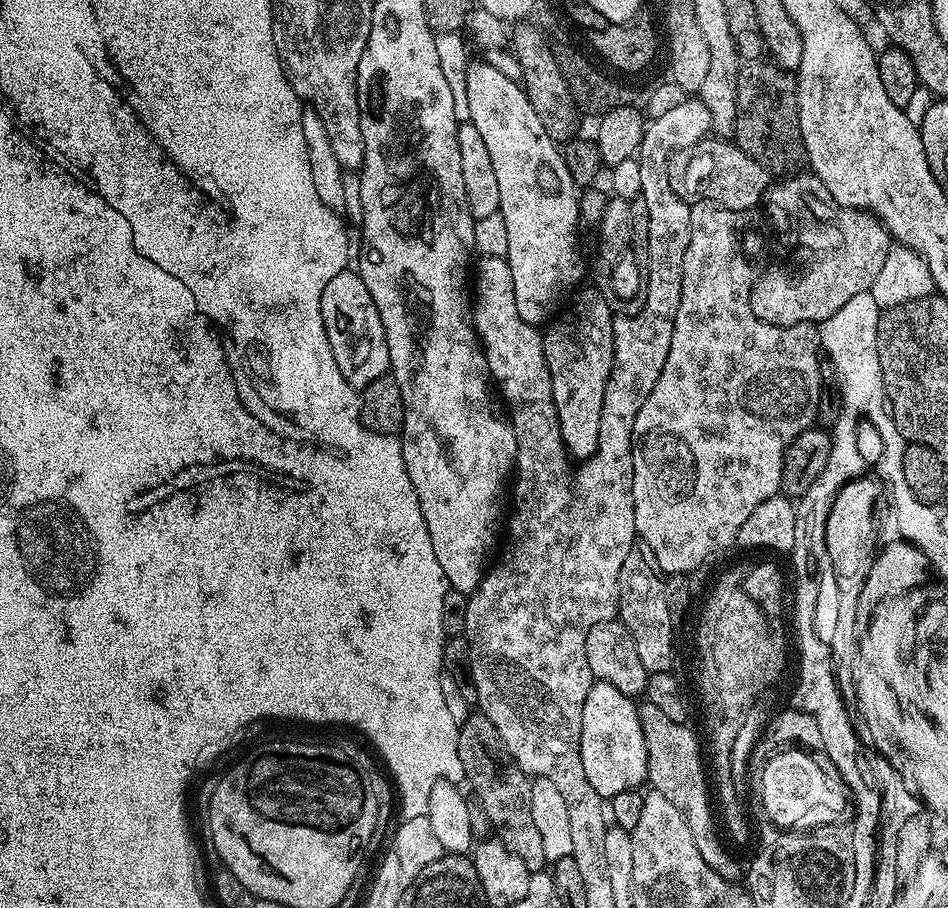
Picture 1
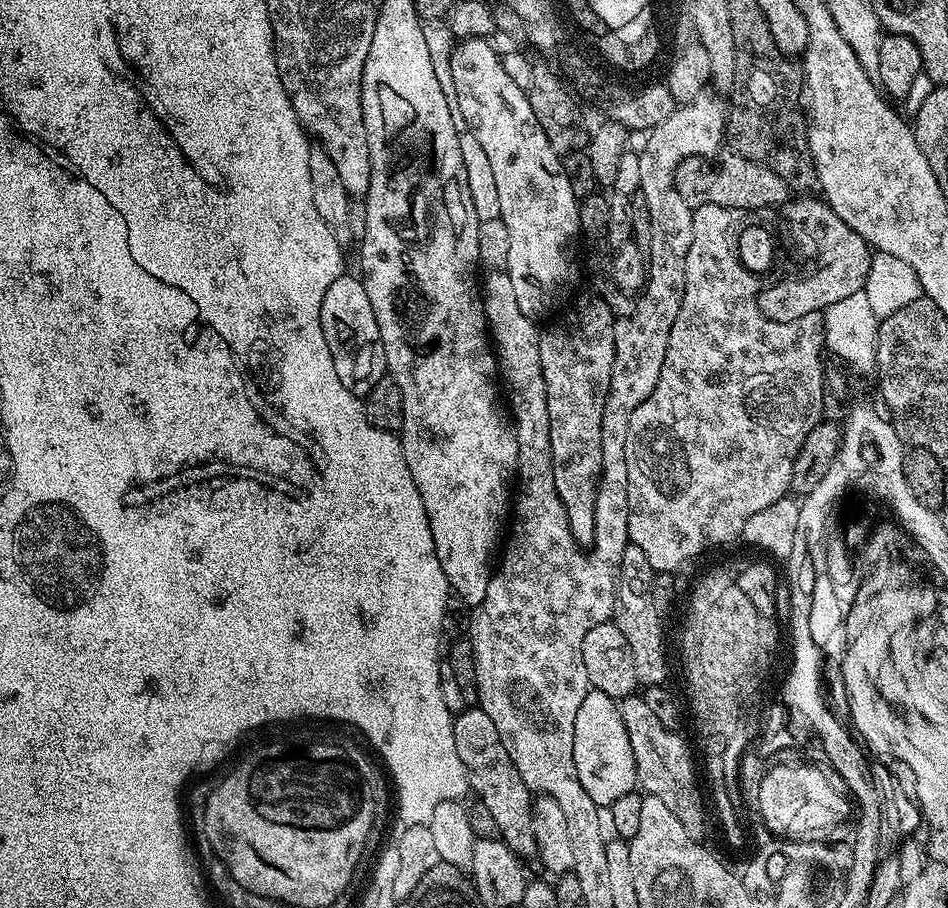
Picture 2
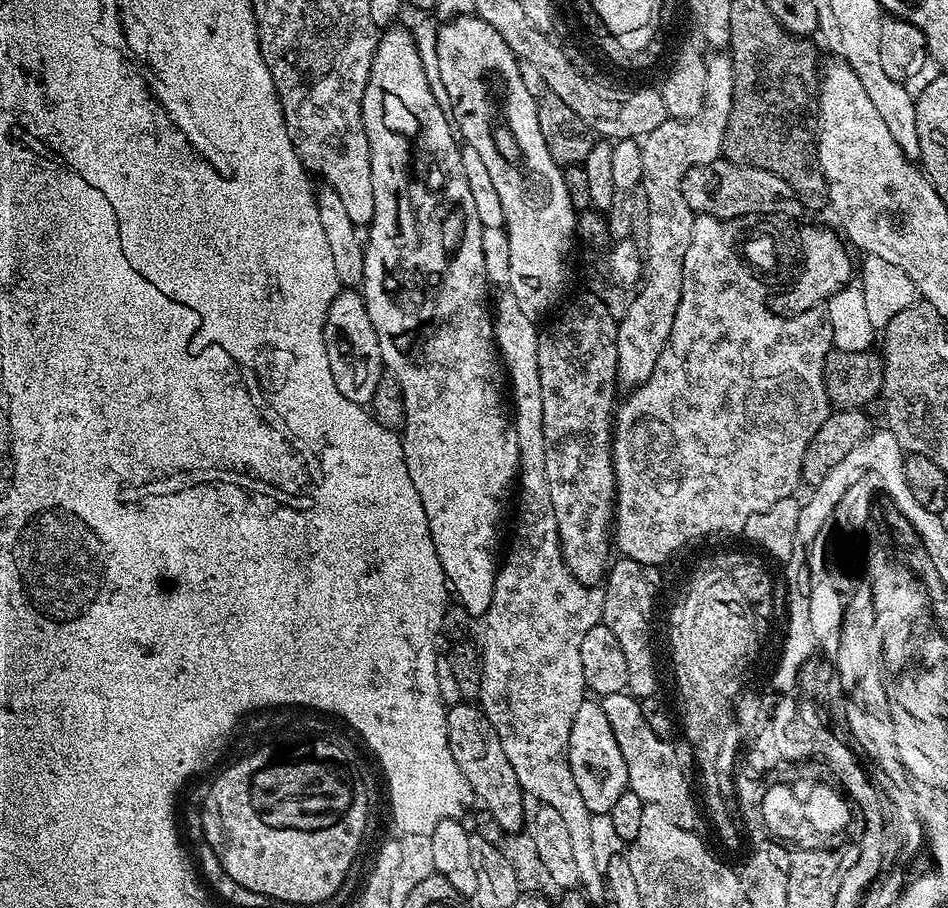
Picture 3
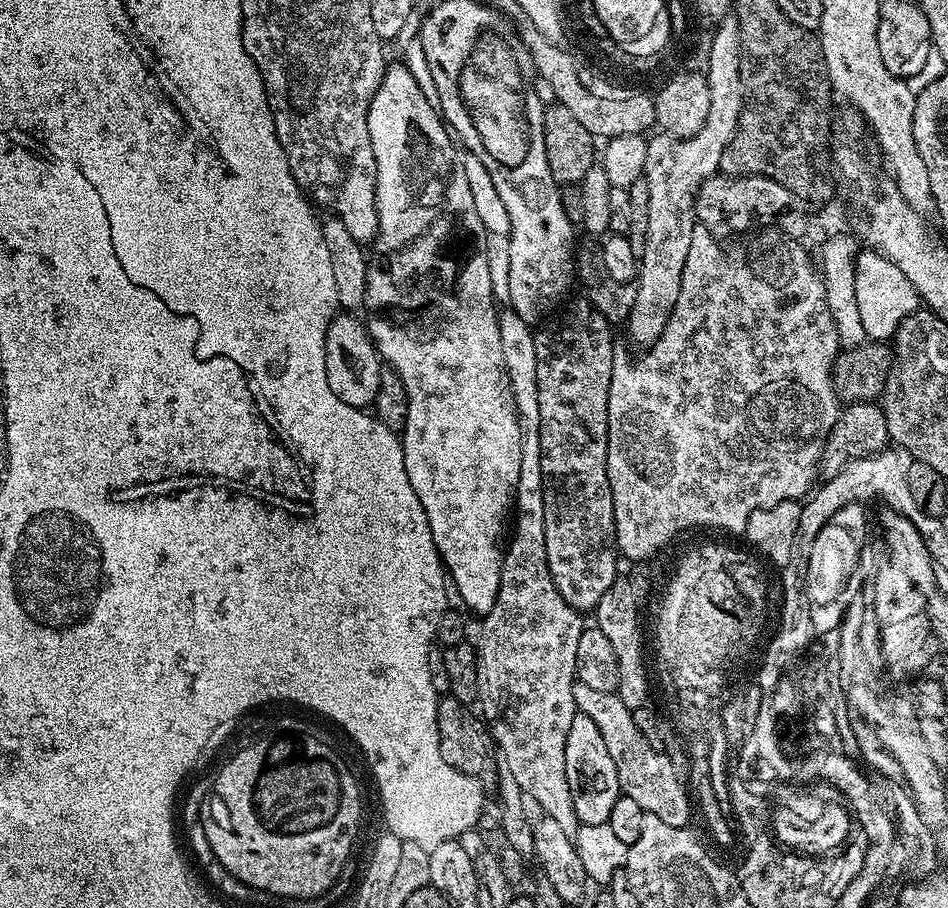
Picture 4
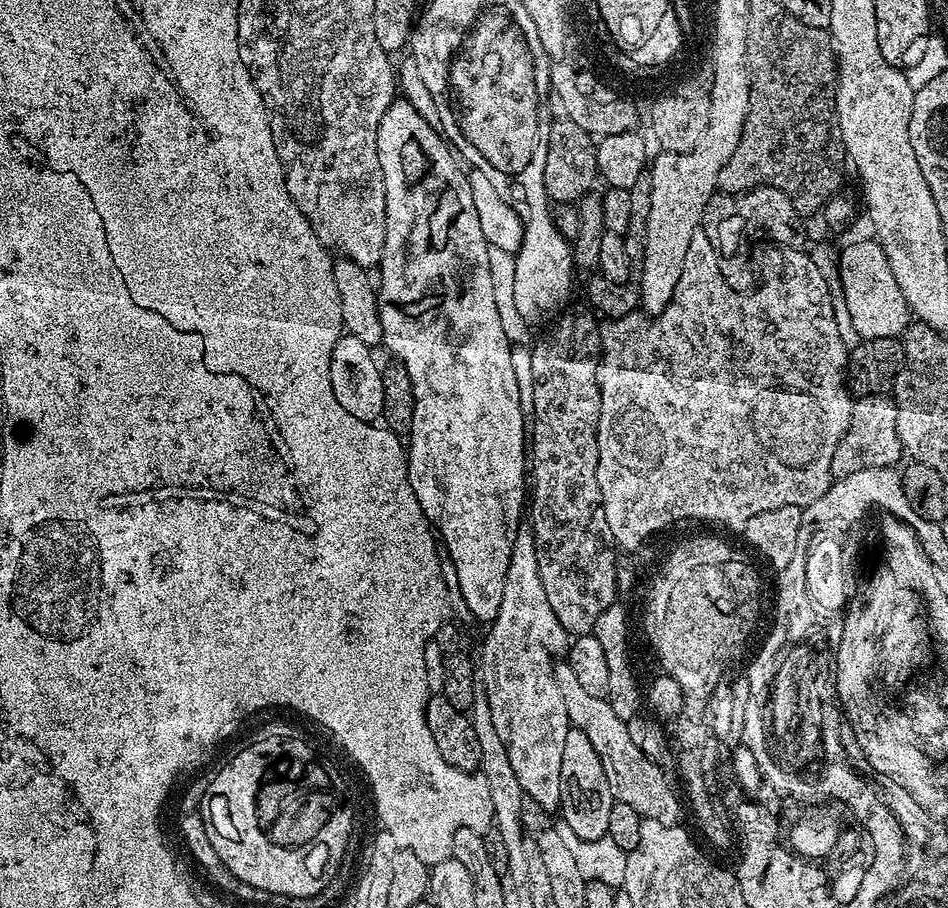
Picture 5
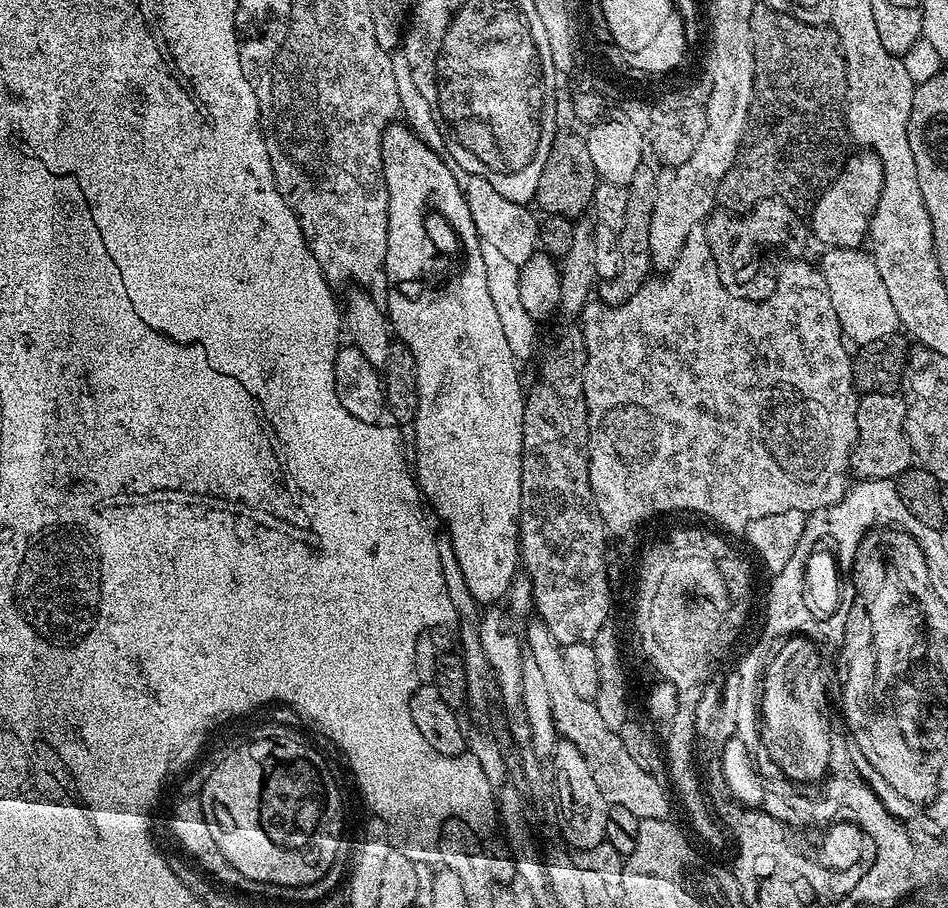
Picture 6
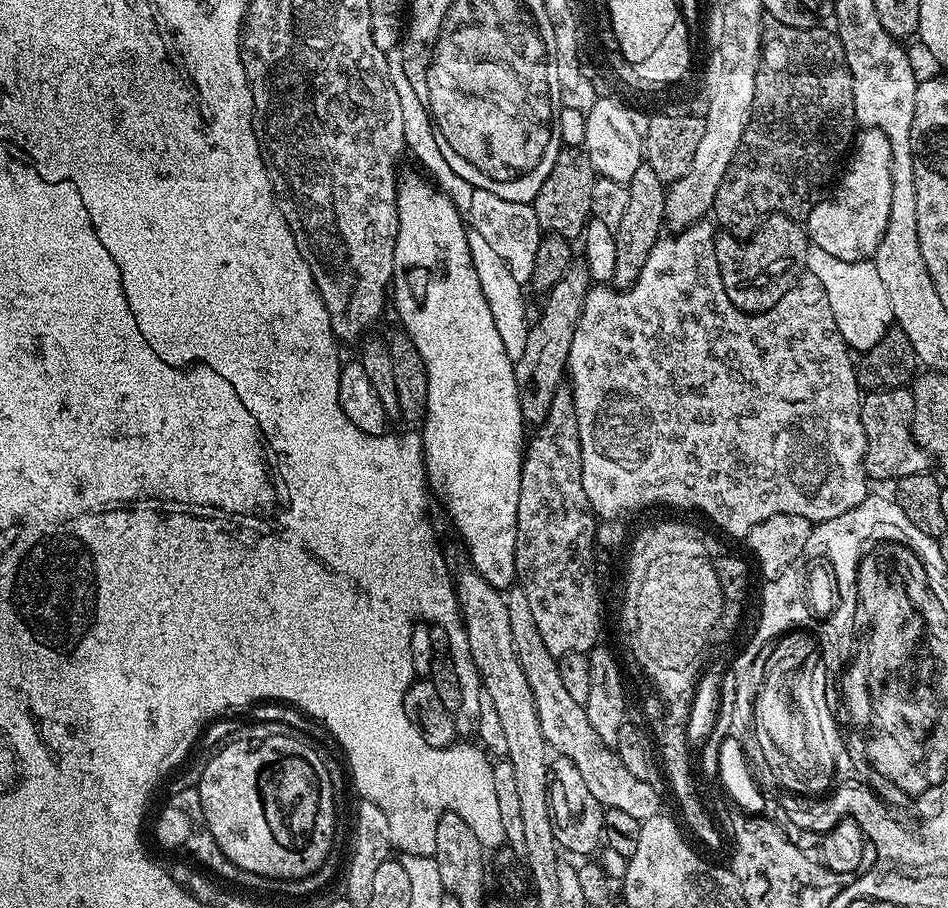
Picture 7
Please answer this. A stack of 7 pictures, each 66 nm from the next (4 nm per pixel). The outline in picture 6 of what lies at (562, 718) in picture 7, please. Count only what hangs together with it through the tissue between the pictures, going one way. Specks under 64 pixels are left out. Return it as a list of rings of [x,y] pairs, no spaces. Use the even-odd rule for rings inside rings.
[[[533,618],[528,624],[526,652],[530,657],[531,663],[532,660],[536,663],[536,668],[540,671],[537,672],[538,679],[544,683],[546,690],[550,694],[557,733],[574,746],[578,746],[578,750],[582,750],[582,758],[586,758],[586,762],[594,774],[594,782],[598,782],[598,790],[602,790],[602,794],[607,798],[609,805],[626,806],[626,810],[630,810],[630,814],[637,816],[640,821],[668,820],[670,816],[668,814],[669,789],[666,784],[666,789],[664,789],[664,784],[660,781],[661,777],[659,775],[642,770],[642,766],[638,766],[638,762],[634,762],[634,758],[630,758],[630,753],[626,750],[626,746],[622,746],[622,738],[619,731],[606,726],[606,721],[602,718],[602,714],[598,714],[596,701],[582,698],[581,695],[574,692],[574,685],[570,682],[570,677],[566,670],[566,662],[564,661],[561,645],[557,644],[555,638],[550,634],[550,630],[544,625],[544,621],[539,618]]]

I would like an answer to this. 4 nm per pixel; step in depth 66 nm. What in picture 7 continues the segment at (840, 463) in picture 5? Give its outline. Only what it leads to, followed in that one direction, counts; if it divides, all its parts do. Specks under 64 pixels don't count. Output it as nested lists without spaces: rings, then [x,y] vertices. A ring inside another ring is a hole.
[[[908,388],[867,393],[860,402],[860,417],[862,430],[866,434],[864,468],[873,481],[895,482],[910,474],[929,471],[930,457],[921,450],[912,433],[914,398]]]

